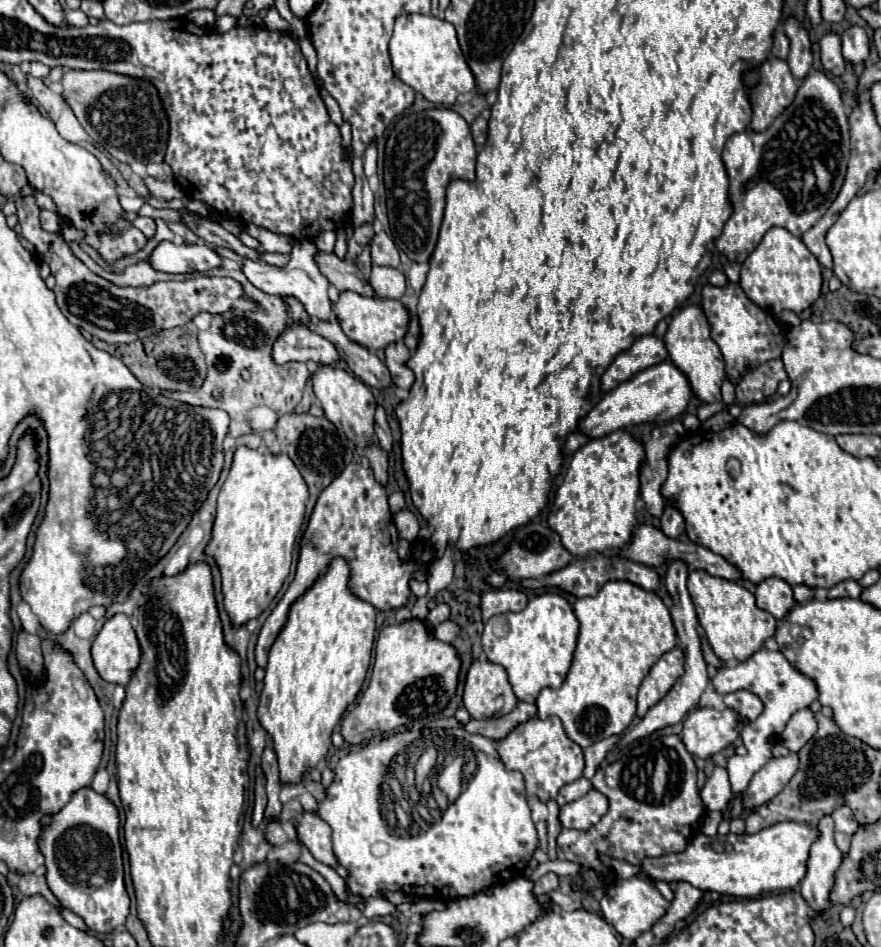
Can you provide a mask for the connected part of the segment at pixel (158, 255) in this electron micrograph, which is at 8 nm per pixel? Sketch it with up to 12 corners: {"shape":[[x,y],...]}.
{"shape":[[160,241],[148,263],[164,273],[202,273],[222,259],[206,245]]}

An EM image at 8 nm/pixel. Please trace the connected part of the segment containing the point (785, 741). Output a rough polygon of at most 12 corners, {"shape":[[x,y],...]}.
{"shape":[[810,709],[788,721],[780,743],[800,751],[818,731]]}

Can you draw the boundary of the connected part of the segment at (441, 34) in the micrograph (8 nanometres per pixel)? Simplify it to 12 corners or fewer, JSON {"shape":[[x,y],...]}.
{"shape":[[400,15],[396,77],[450,107],[476,87],[454,25]]}

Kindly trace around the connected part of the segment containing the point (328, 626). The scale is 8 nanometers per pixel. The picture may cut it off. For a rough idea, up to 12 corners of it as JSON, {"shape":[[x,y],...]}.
{"shape":[[350,563],[290,605],[258,719],[282,783],[326,757],[360,693],[374,605]]}

